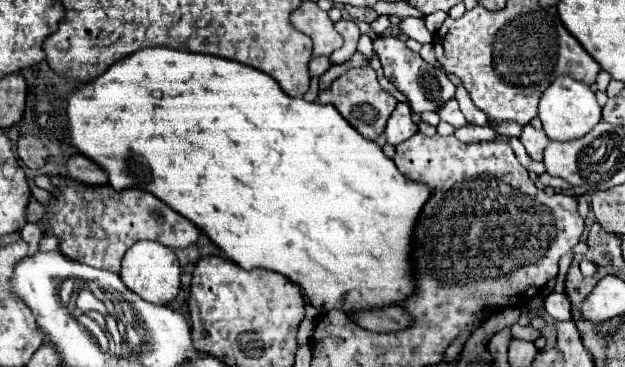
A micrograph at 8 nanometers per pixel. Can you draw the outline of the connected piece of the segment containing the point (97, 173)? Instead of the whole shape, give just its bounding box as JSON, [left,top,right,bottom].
[67,154,107,186]

